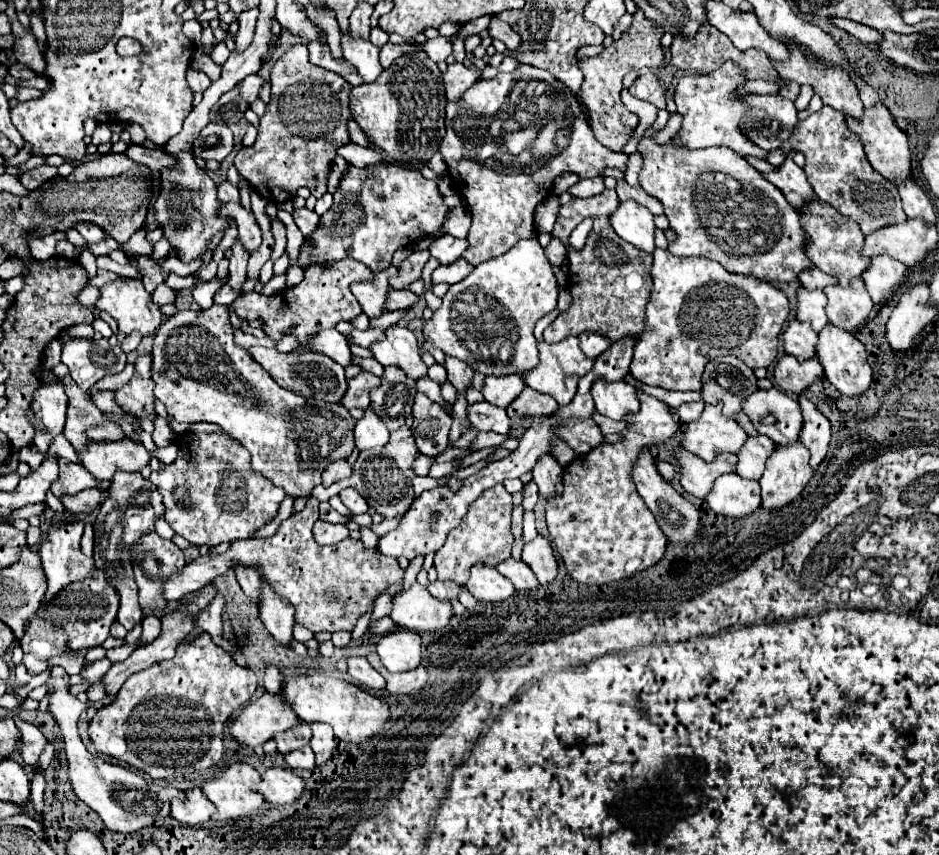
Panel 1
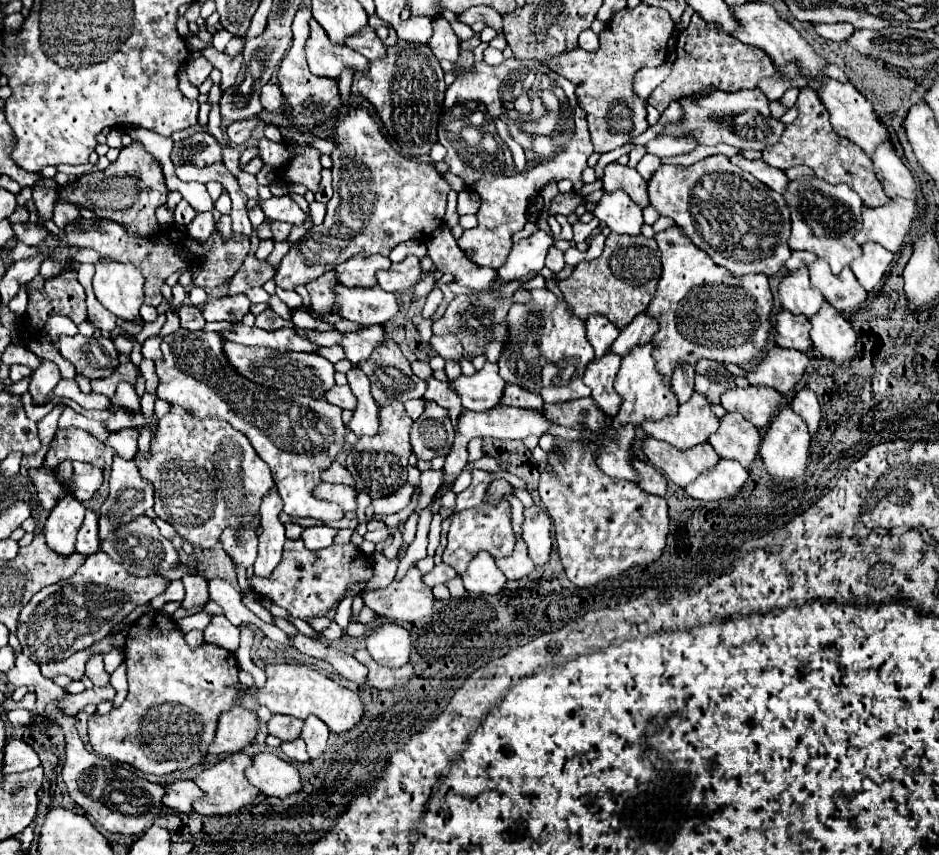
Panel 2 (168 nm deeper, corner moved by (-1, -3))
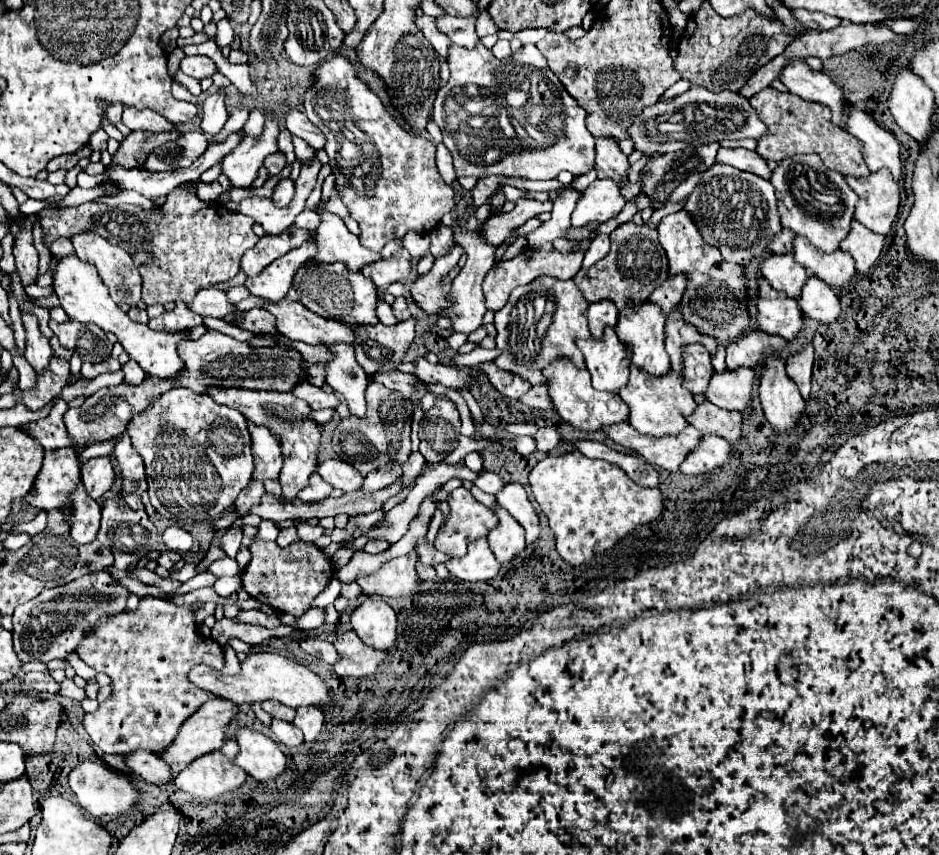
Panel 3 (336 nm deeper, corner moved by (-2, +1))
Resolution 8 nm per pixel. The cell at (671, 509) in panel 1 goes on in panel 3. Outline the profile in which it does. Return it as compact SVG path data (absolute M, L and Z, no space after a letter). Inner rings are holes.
M556 358L550 366L542 370L542 374L548 380L548 396L552 400L554 410L572 426L580 430L600 430L602 426L626 422L628 406L618 398L618 394L594 390L588 370L578 368L570 358Z

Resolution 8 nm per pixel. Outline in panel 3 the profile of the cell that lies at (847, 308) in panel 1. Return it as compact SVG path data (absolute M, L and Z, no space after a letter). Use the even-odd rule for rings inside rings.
M794 234L792 244L796 262L802 264L808 272L818 274L818 278L824 278L824 282L828 282L832 288L842 288L856 276L854 260L844 250L836 250L830 254L822 252L800 234Z

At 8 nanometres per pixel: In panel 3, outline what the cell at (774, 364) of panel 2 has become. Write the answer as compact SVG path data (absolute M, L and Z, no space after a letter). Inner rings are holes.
M762 330L744 332L738 340L726 344L726 366L730 370L738 366L756 368L762 364L762 358L770 352L782 352L786 348L786 340L774 334L766 334Z

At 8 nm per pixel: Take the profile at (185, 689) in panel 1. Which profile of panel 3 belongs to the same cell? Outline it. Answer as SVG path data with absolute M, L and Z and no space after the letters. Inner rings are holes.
M144 596L136 610L122 610L108 618L100 618L90 634L80 642L76 654L96 672L104 672L112 680L112 694L100 702L98 710L86 714L82 724L92 742L108 754L130 754L130 750L146 748L162 750L178 734L178 726L198 710L214 694L198 690L186 674L196 664L208 664L216 670L224 666L224 650L212 638L198 632L194 612L198 604L176 606L168 598Z

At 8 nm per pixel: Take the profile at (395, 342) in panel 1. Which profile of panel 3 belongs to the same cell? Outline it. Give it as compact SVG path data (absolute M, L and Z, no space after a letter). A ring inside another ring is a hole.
M286 296L278 302L264 302L262 308L266 308L276 318L276 332L290 340L300 340L306 344L354 342L352 326L312 314L300 302L290 300Z

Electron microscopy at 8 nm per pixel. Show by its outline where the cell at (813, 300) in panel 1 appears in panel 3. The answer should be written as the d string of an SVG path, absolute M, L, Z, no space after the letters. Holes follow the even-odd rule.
M792 252L768 254L760 260L760 272L774 290L784 292L790 298L798 298L808 278L808 272L794 260Z

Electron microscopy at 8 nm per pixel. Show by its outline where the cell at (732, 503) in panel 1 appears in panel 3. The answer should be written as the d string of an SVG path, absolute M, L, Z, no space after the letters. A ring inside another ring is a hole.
M702 434L700 444L680 464L680 472L688 476L716 472L730 458L730 444L718 434Z

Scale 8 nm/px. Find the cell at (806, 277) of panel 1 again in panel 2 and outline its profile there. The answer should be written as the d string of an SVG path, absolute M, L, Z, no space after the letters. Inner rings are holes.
M793 252L791 258L789 258L789 262L785 262L785 268L789 272L797 272L799 268L813 264L813 260L817 260L815 254L809 254L809 252Z

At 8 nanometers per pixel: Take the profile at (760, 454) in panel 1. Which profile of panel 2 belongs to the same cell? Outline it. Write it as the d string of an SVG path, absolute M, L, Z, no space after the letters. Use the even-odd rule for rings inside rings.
M731 412L721 418L721 430L709 438L709 444L721 458L737 460L743 468L751 468L759 454L761 436L751 422L741 418L741 414Z

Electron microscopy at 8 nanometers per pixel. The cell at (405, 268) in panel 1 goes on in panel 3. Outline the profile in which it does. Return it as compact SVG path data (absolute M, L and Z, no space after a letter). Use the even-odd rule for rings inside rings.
M398 250L386 260L376 260L372 264L366 264L360 270L360 274L370 278L376 284L376 288L388 288L390 284L404 280L410 274L410 268L412 268L410 254L406 250Z

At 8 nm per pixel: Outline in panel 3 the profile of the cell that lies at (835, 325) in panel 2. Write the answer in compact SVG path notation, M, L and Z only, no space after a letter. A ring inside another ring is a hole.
M814 274L802 286L802 294L800 294L798 304L800 304L804 314L808 314L810 318L814 318L822 324L832 324L840 316L838 296L824 280L820 280Z

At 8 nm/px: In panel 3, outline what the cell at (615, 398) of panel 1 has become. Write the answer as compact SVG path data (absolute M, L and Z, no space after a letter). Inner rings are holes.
M606 326L602 338L590 336L586 340L576 340L576 346L584 354L594 388L618 392L622 386L626 386L630 348L620 342L614 328Z

